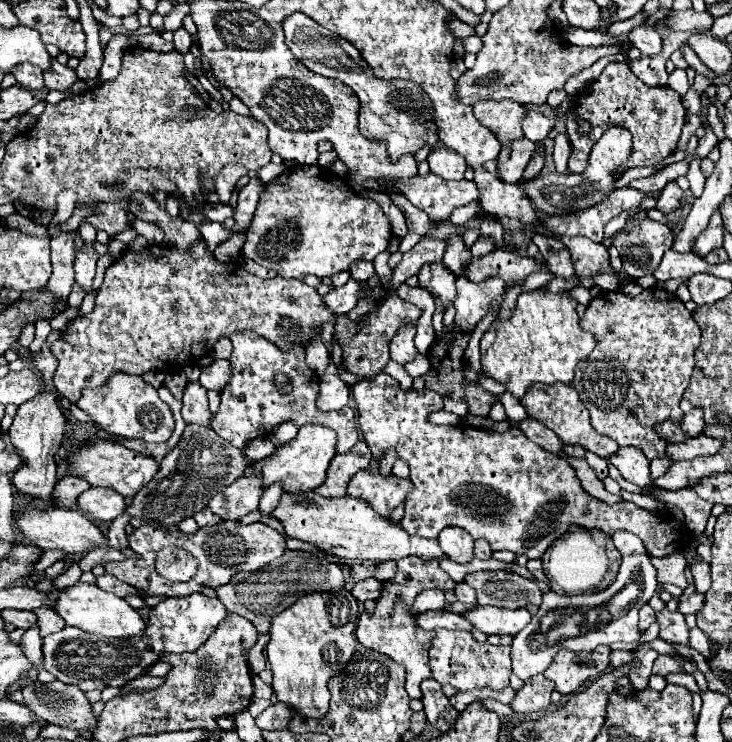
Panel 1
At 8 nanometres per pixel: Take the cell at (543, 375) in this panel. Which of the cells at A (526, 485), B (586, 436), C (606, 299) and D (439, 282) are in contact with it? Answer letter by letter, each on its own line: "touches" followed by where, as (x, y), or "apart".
A: apart
B: touches (545, 383)
C: touches (589, 352)
D: apart

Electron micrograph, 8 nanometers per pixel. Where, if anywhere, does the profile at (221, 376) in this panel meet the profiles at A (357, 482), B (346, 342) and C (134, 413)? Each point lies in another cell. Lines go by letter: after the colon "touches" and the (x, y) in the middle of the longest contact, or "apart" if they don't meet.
A: apart
B: apart
C: apart

